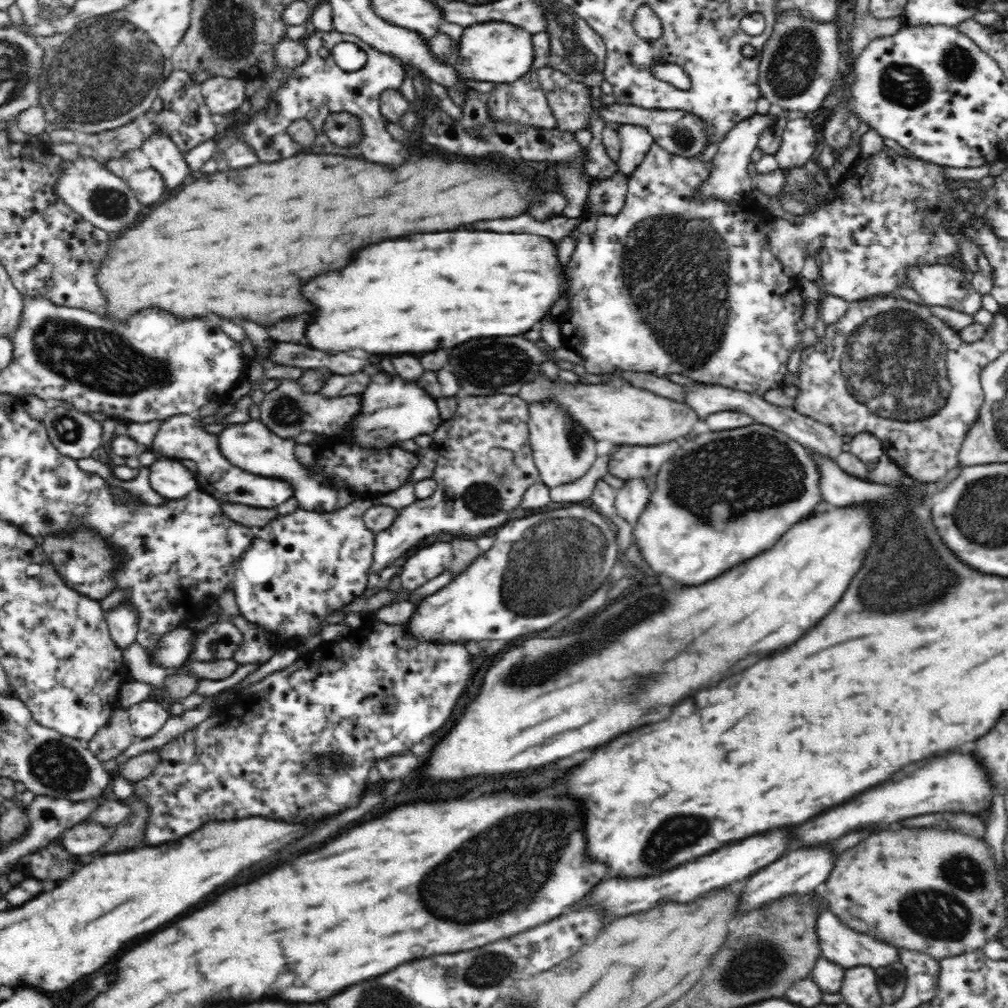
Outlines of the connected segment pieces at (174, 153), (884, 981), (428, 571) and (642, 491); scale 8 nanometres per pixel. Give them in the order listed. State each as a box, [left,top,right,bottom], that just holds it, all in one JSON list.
[[141,129,190,192],[877,961,907,1004],[400,542,453,593],[615,478,650,522]]

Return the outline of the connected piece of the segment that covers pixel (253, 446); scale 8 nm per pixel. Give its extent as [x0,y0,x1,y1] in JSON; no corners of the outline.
[218,419,338,512]

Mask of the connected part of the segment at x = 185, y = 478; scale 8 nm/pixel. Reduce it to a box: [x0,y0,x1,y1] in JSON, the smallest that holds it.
[149,460,198,500]

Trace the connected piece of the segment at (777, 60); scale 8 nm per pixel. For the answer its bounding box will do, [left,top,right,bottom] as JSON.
[760,11,840,110]

